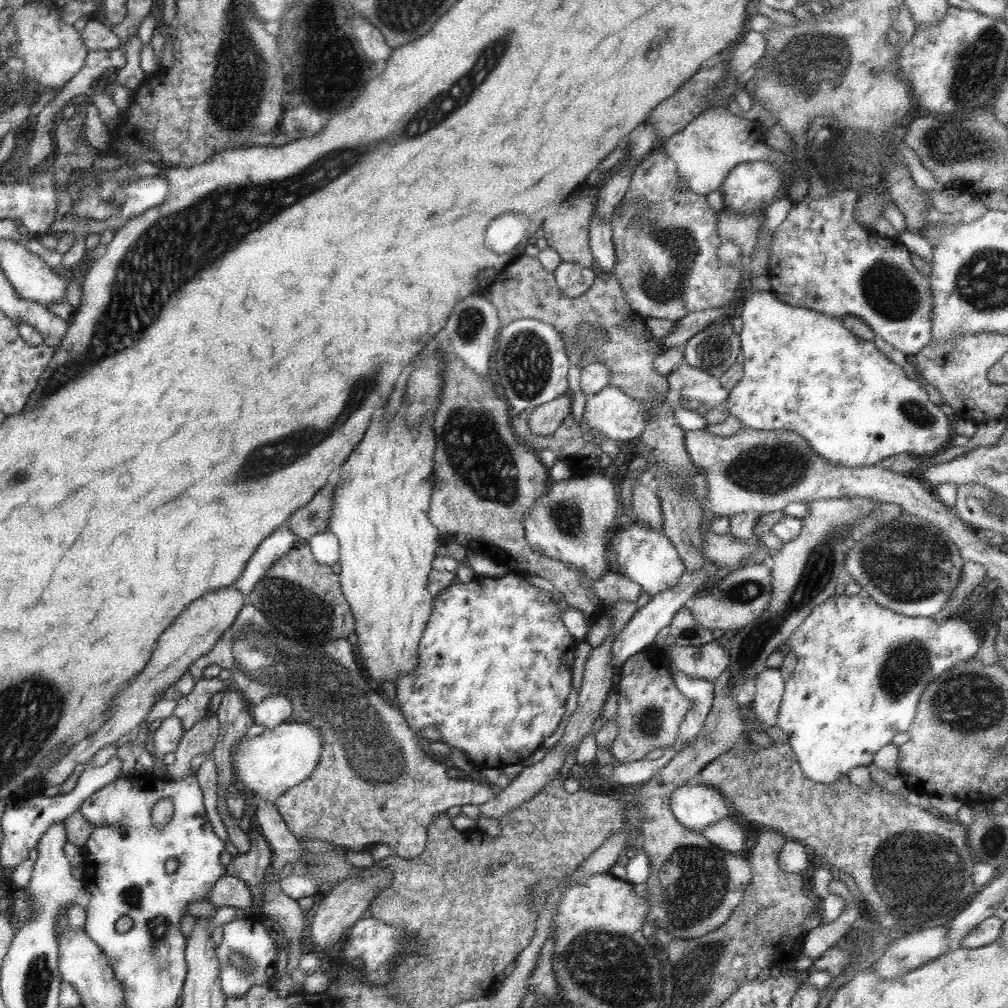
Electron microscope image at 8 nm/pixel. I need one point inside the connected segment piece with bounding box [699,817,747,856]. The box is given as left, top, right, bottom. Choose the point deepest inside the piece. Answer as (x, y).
(725, 834)

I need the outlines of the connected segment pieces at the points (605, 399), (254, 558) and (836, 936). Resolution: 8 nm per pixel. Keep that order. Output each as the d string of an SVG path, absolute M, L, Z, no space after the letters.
M605 386L594 395L586 397L584 402L582 420L588 428L600 433L609 441L621 444L640 435L645 423L648 421L648 404L644 400L635 400L625 396L621 389Z
M284 522L272 530L272 533L259 543L255 548L249 561L245 564L245 568L241 570L241 576L230 586L237 589L243 597L249 595L255 584L261 580L265 570L275 564L277 558L285 555L287 550L295 548L295 544L300 541L291 534L287 523Z
M851 901L844 905L839 916L833 922L818 924L805 932L801 951L807 958L814 961L819 958L828 948L843 938L855 918L863 916L863 910L859 909L859 902Z

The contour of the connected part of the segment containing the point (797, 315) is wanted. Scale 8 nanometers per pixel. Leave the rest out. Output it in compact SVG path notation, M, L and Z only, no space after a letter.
M769 291L751 293L743 302L739 318L741 318L741 330L739 330L738 339L741 356L743 356L743 361L740 362L742 375L733 385L733 388L728 390L725 405L728 414L741 421L743 427L758 431L793 432L805 440L809 448L819 458L825 459L829 464L844 466L845 468L879 464L883 459L890 456L911 455L912 457L919 457L933 455L943 451L951 444L949 420L941 410L941 406L931 403L927 399L925 389L919 383L908 379L901 367L893 364L883 353L877 351L873 341L864 341L853 336L853 333L841 324L840 319L825 316L824 313L815 312L812 308L797 308L795 305L785 304L784 301L777 300L777 297Z

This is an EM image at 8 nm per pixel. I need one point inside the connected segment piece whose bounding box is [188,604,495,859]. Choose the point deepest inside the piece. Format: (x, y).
(372, 784)

